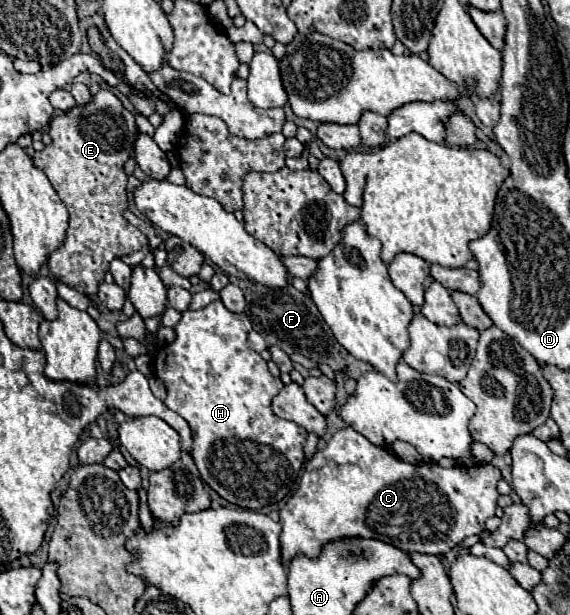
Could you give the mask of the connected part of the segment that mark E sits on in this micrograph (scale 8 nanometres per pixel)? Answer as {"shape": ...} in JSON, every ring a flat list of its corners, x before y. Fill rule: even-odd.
{"shape":[[102,87,92,97,90,103,76,105,62,115,54,115,50,119,52,143,46,145,42,151,34,153,34,167,46,173,54,191,66,203,70,213,68,239,60,249,56,249,50,255,47,261,48,269,54,273,58,281,88,297,98,293,98,285,104,281,104,275,108,273,112,259,136,253,138,249,148,245,148,239,134,225,130,225,122,215,128,209,128,193,126,193,128,177,124,173,124,163,132,157,132,149,138,133,140,131,136,125,136,117,128,109,124,109,120,99,110,89]]}

